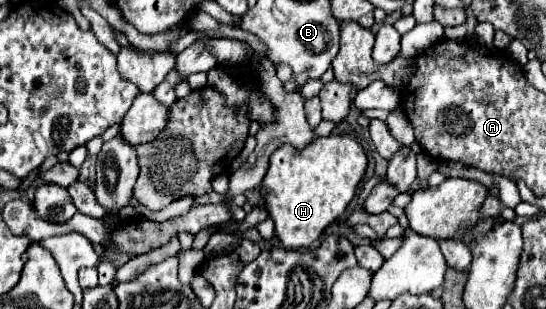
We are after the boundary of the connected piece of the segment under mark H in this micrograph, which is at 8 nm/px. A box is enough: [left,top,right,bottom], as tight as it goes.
[261,133,367,249]

